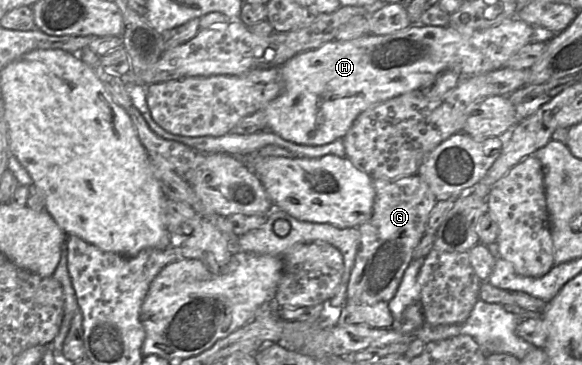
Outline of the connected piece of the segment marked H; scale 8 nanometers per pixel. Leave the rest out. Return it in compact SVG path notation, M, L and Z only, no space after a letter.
M514 17L489 28L483 30L475 30L471 34L462 34L456 29L449 26L438 27L422 25L421 23L414 23L407 28L387 35L373 35L370 33L349 41L337 41L335 39L328 41L316 49L307 50L297 54L281 66L281 73L284 80L284 89L278 97L276 97L263 109L267 118L266 128L280 135L285 140L302 145L324 145L337 139L342 139L342 137L348 132L356 118L362 112L378 103L387 101L391 98L397 97L413 90L418 90L419 88L428 85L439 73L444 70L450 69L455 71L460 75L461 81L462 78L484 74L504 67L505 63L512 55L514 55L523 46L532 41L532 33L533 26L524 22L523 20L520 20L517 17Z

